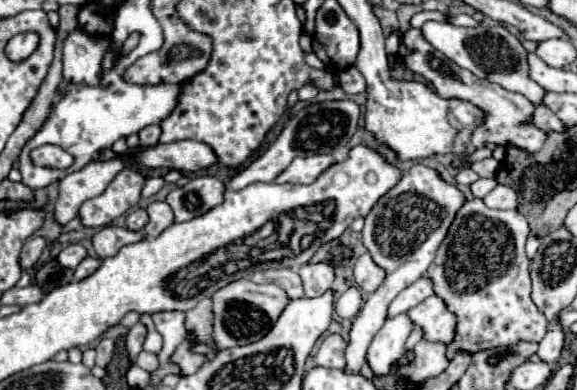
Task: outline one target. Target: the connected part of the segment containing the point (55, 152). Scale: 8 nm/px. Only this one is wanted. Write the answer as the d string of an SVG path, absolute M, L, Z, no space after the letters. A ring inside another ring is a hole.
M54 145L36 147L36 149L30 153L30 159L32 159L32 163L38 165L38 167L53 169L66 169L74 162L72 155L60 147L54 147Z

